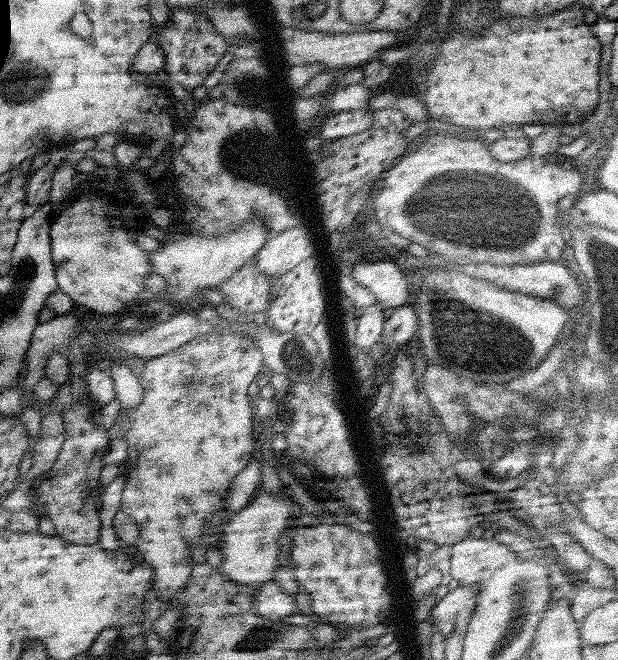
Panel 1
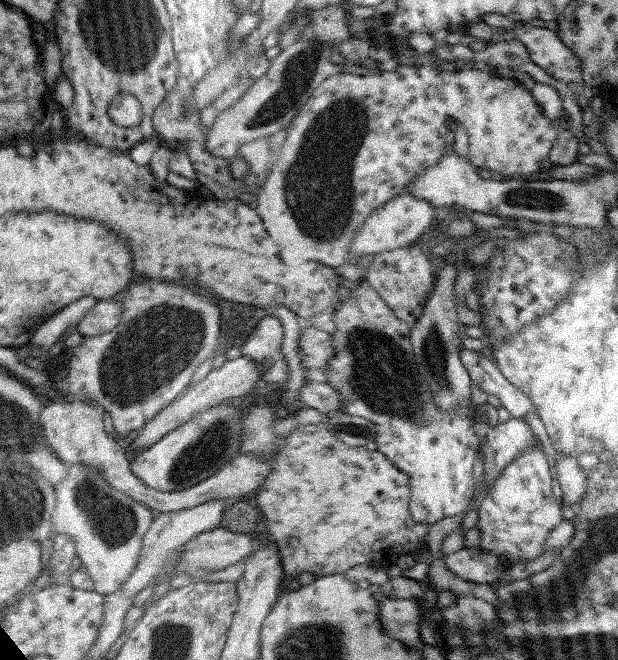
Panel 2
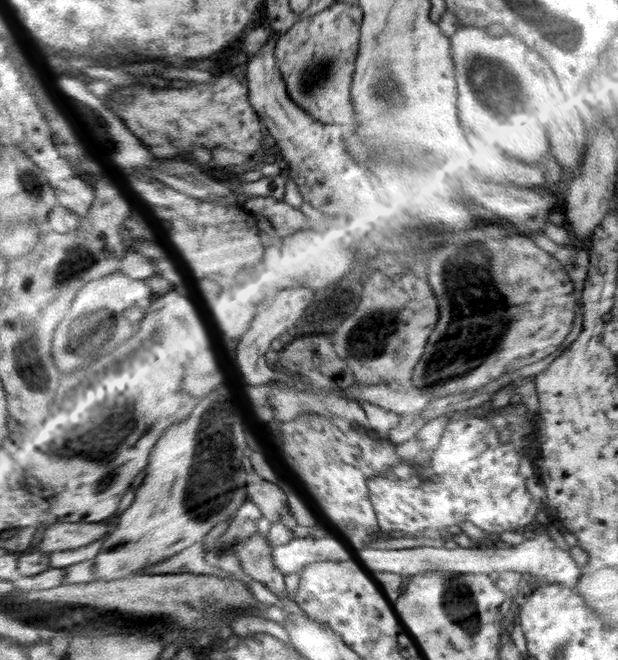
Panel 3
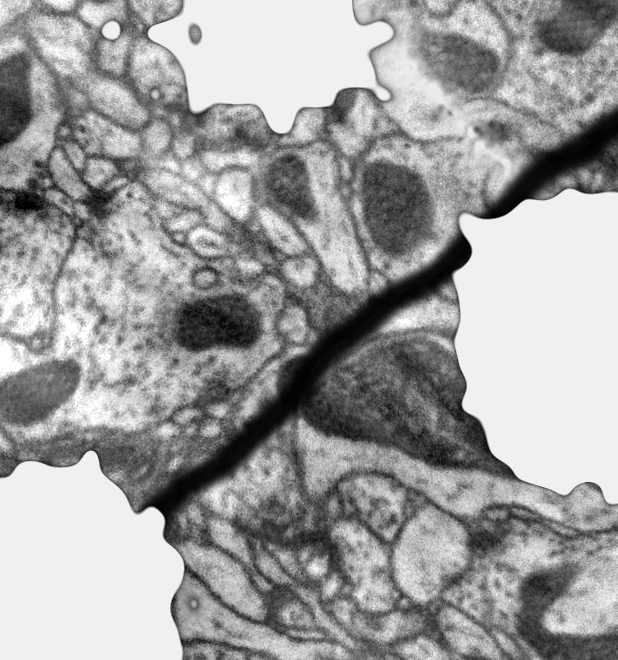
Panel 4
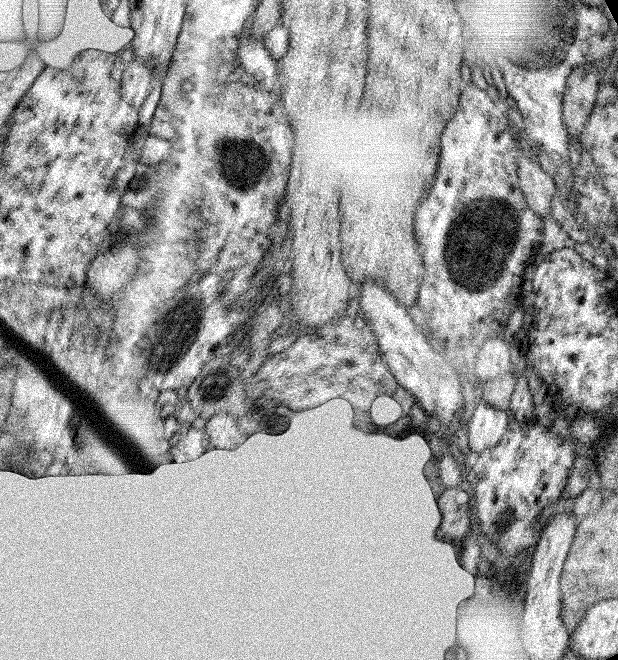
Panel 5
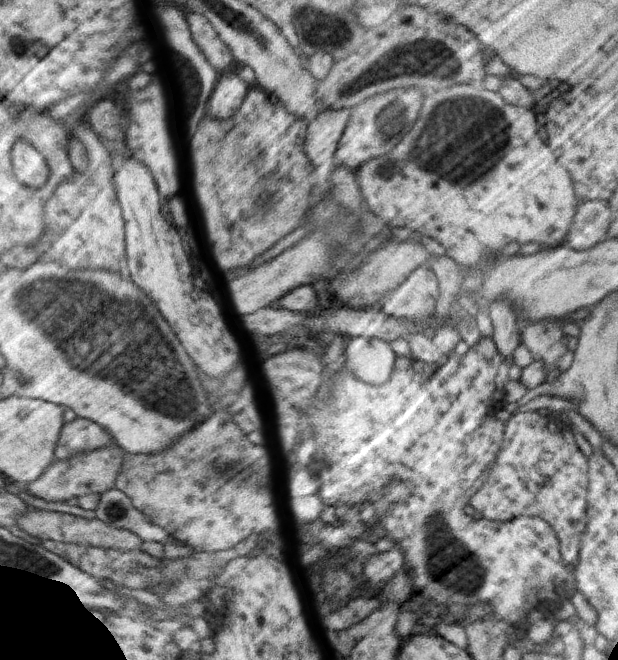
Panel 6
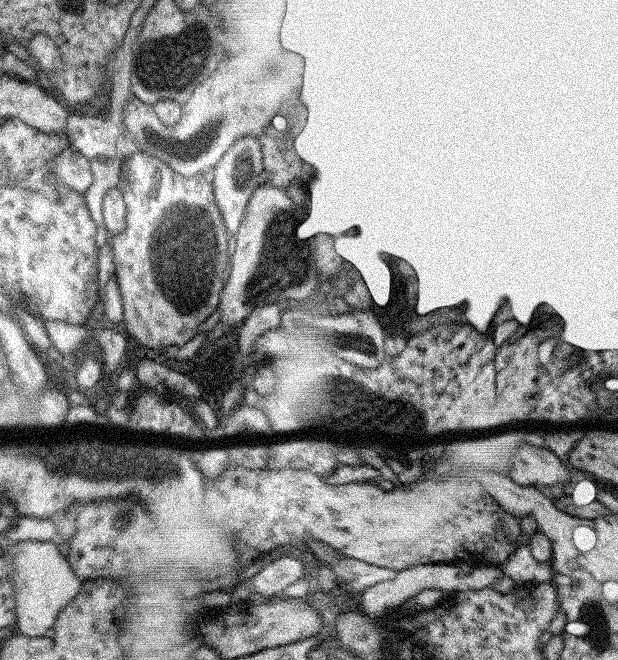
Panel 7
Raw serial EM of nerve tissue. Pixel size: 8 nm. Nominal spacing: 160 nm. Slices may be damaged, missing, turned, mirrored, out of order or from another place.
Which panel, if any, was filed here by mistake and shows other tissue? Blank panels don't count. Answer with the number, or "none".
5

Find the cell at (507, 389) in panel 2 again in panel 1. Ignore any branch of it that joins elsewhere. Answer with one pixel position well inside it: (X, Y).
(244, 487)

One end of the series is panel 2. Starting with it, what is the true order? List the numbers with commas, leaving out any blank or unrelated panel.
2, 1, 7, 4, 6, 3

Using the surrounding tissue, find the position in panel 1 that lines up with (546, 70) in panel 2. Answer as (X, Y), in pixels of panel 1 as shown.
(23, 219)

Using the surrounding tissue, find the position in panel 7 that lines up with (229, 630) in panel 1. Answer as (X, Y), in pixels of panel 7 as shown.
(593, 449)

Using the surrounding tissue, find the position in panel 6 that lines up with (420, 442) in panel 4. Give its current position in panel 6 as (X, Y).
(96, 364)

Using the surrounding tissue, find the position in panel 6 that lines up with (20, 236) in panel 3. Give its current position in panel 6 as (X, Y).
(345, 29)

